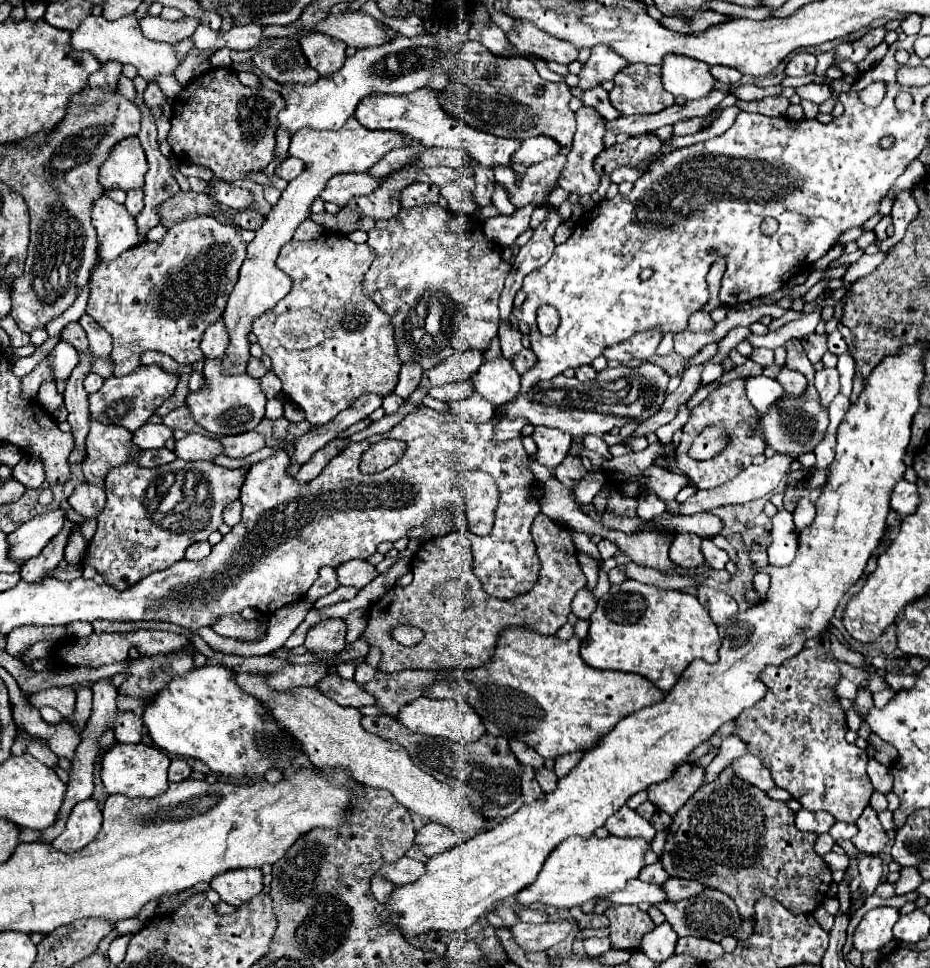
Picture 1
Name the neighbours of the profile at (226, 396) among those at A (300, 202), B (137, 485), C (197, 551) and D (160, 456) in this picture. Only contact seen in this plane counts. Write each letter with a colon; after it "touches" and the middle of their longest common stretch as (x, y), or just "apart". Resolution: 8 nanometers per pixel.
A: touches (229, 375)
B: apart
C: apart
D: apart

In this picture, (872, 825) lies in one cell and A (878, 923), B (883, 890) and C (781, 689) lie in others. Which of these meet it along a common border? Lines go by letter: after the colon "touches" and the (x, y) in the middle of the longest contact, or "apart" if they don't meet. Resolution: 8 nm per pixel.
A: apart
B: apart
C: touches (861, 814)

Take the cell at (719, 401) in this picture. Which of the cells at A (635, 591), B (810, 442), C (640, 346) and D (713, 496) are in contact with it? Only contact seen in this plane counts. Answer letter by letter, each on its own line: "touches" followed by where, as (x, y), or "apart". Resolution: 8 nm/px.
A: apart
B: touches (760, 431)
C: apart
D: touches (725, 482)

